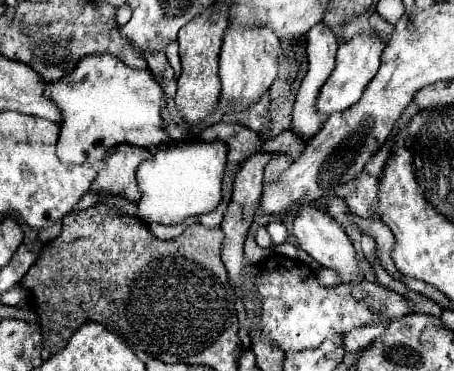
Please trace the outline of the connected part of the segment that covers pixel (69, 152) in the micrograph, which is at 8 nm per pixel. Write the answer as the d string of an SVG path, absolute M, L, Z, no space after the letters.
M96 54L96 56L84 56L74 72L54 84L46 84L46 94L58 104L62 112L64 124L60 126L60 138L58 138L58 158L66 164L90 164L104 158L104 154L120 146L122 142L132 146L160 146L166 142L172 142L172 138L164 130L164 118L162 118L162 88L152 78L150 70L136 70L126 66L122 60L118 60L112 54Z

